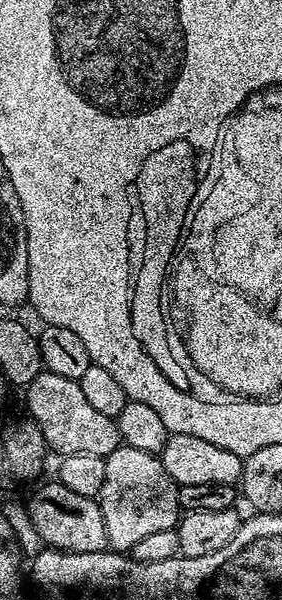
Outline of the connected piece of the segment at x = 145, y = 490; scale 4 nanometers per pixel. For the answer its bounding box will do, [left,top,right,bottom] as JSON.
[99,448,179,553]

